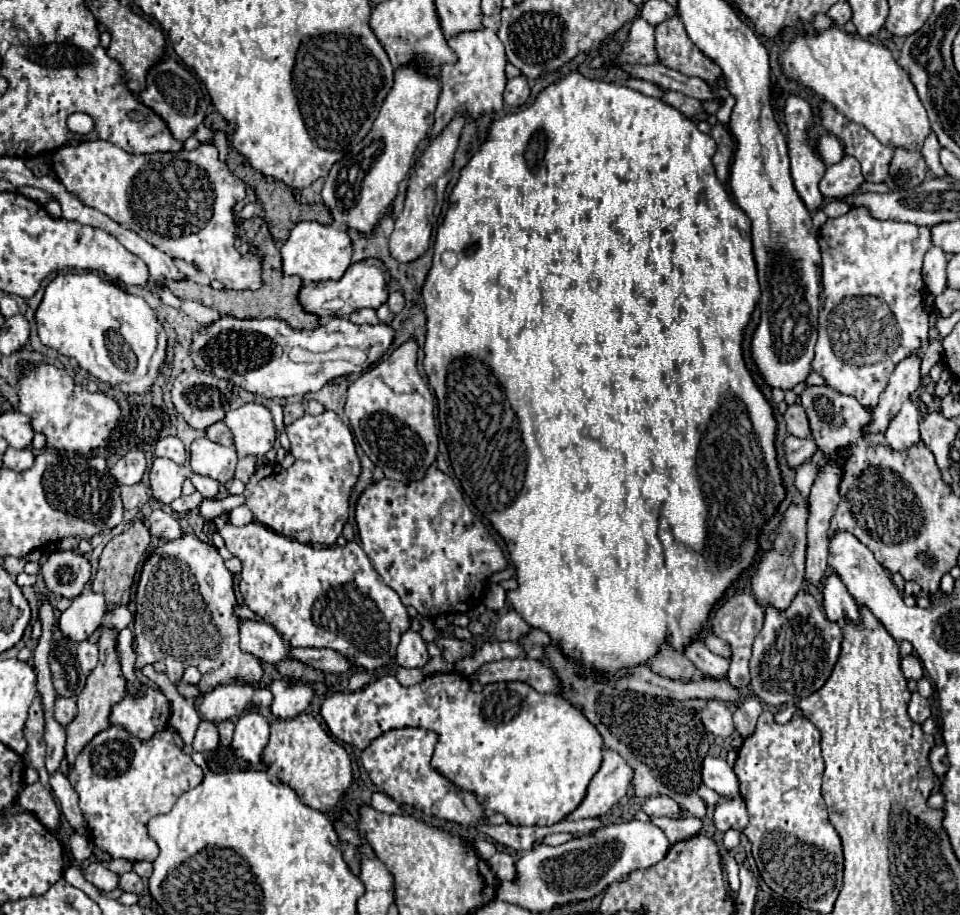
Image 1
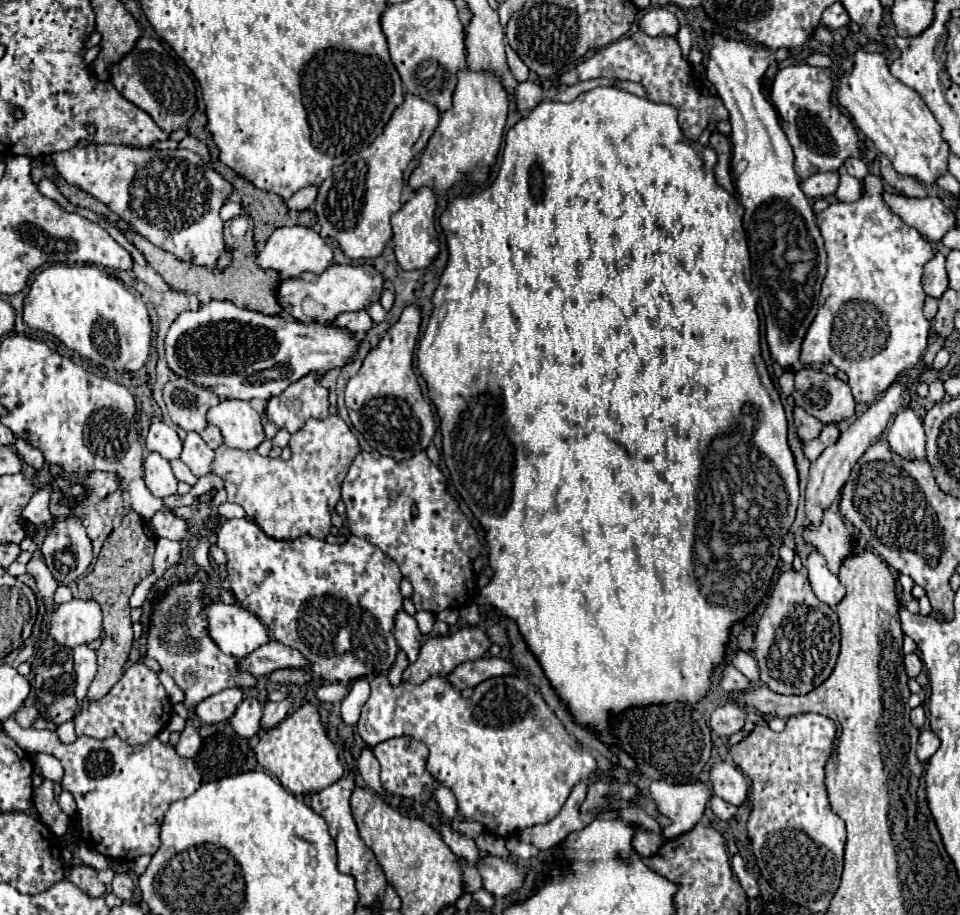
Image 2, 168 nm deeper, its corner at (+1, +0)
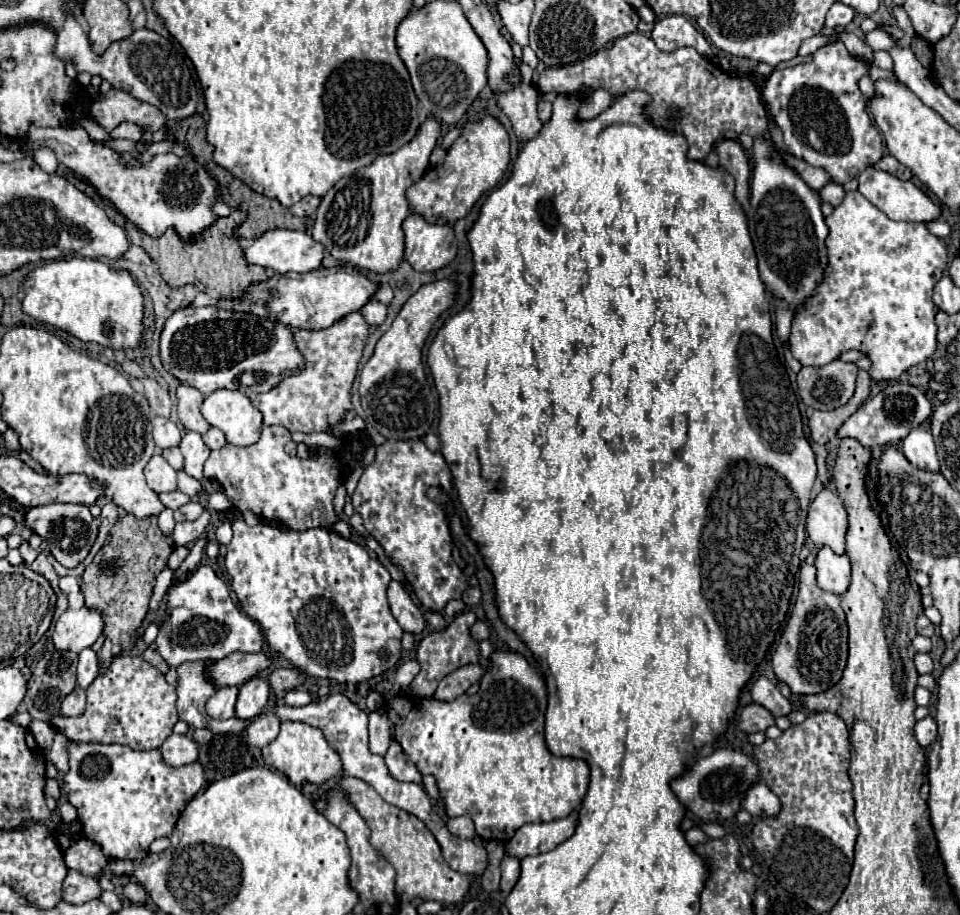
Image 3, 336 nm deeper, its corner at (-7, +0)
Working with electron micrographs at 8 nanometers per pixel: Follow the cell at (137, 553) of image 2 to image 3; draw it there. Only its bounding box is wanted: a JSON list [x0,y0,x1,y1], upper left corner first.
[81,515,173,671]

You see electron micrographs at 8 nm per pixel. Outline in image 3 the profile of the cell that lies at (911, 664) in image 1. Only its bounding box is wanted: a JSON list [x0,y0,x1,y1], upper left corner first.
[915,653,933,675]

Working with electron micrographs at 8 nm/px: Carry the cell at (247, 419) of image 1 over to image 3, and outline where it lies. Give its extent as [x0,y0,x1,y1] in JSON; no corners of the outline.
[201,389,263,447]

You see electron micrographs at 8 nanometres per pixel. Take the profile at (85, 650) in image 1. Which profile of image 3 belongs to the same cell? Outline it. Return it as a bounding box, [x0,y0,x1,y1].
[77,649,99,689]

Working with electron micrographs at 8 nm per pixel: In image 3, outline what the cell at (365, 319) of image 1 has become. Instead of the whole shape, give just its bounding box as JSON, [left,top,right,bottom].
[251,311,369,433]

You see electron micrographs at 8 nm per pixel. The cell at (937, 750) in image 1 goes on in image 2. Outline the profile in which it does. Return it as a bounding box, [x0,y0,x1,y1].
[917,729,941,763]

